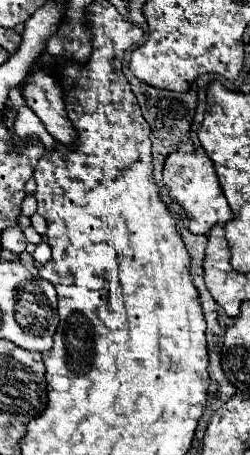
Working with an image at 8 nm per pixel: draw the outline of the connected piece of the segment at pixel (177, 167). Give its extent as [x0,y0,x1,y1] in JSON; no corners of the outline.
[163,152,233,234]

